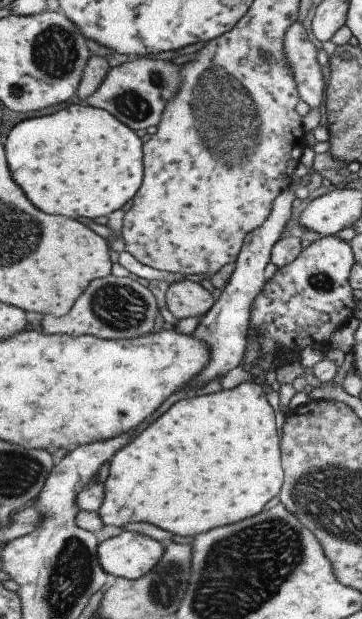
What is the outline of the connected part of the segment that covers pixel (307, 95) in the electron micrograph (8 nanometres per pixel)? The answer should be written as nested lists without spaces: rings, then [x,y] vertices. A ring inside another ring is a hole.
[[[295,21],[288,26],[282,40],[282,58],[289,69],[290,75],[293,77],[298,97],[311,107],[311,110],[301,117],[301,125],[304,132],[313,129],[319,122],[318,106],[323,98],[323,74],[321,73],[321,65],[317,63],[318,50],[315,44],[309,40],[307,30],[299,21]]]

